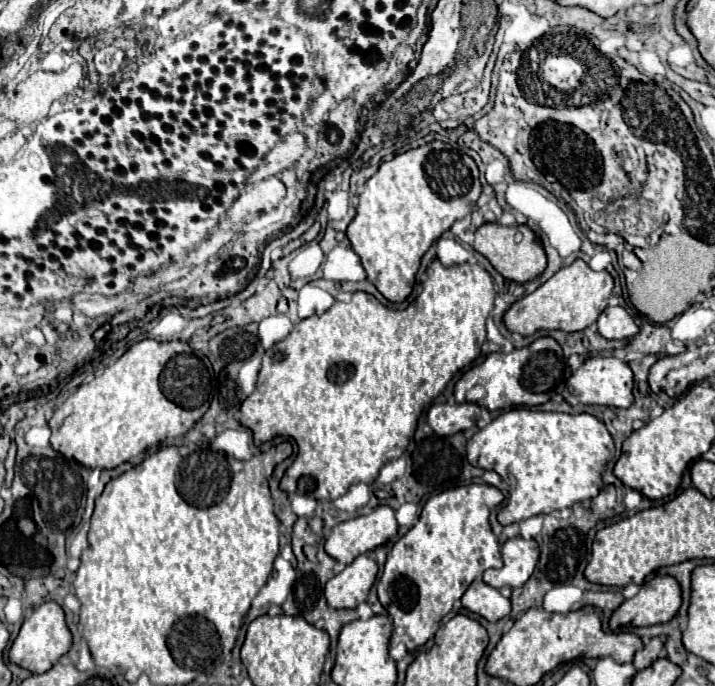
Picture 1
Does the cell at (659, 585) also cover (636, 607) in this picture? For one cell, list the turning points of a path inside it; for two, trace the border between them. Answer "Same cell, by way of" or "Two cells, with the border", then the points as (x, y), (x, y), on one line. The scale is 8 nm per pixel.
Same cell, by way of (656, 595)

